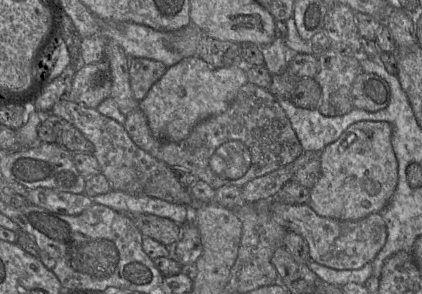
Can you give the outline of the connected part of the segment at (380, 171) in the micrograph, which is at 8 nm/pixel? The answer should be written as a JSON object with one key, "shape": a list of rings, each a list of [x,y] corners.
{"shape":[[[359,121],[321,152],[321,173],[310,189],[308,205],[322,217],[356,221],[380,212],[398,183],[398,162],[391,144],[392,127],[385,121]]]}

